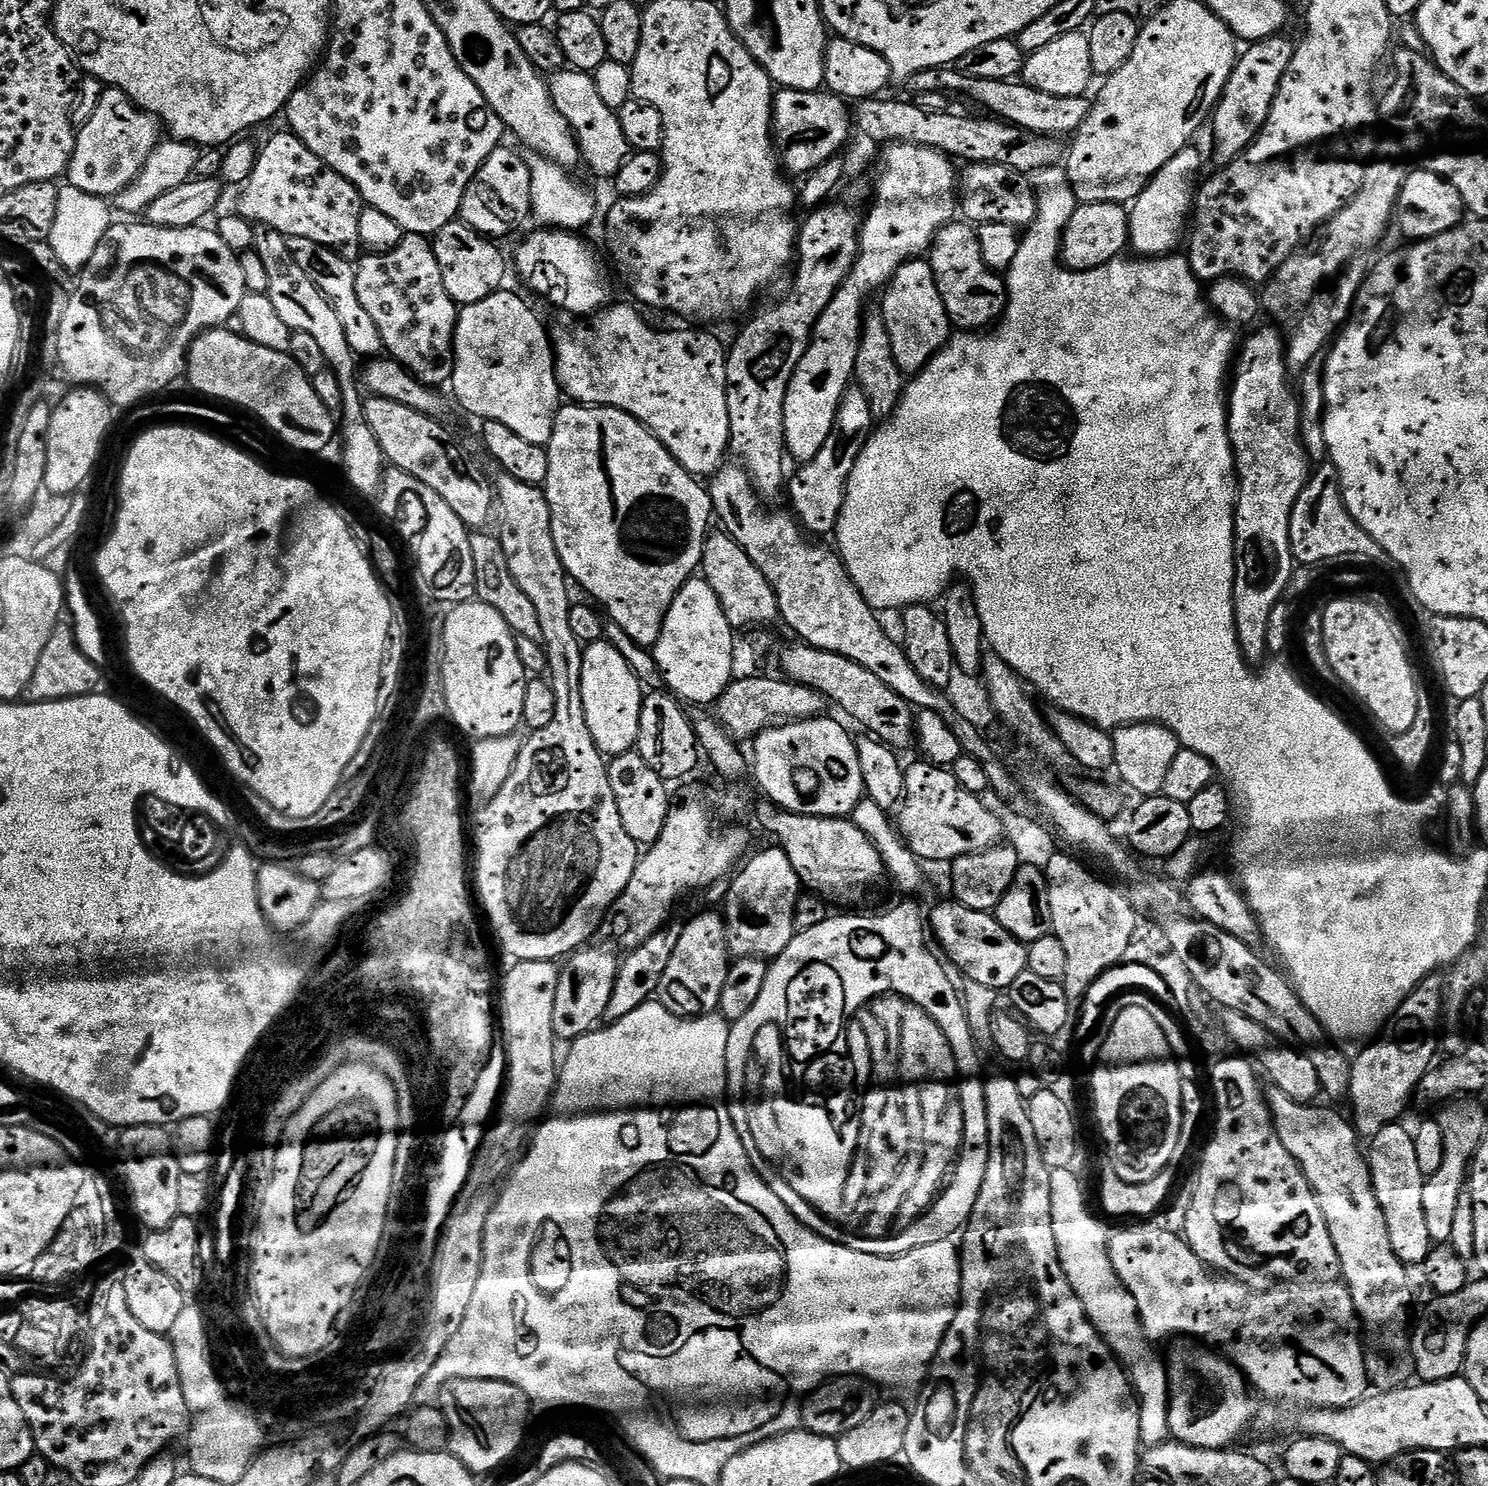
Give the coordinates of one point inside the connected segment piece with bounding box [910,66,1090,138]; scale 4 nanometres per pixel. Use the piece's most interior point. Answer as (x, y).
(1017, 103)

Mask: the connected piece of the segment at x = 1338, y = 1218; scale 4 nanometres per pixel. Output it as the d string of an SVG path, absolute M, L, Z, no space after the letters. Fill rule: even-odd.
M1269 1083L1262 1095L1274 1122L1274 1130L1282 1146L1290 1150L1294 1162L1304 1172L1306 1182L1314 1190L1318 1198L1318 1207L1322 1209L1322 1218L1326 1218L1326 1230L1330 1230L1330 1238L1334 1241L1334 1250L1338 1250L1340 1274L1343 1283L1347 1284L1354 1298L1356 1315L1362 1325L1362 1343L1364 1360L1368 1363L1368 1383L1373 1389L1389 1392L1395 1388L1403 1388L1413 1379L1416 1363L1412 1358L1410 1341L1410 1324L1408 1328L1408 1311L1412 1308L1412 1288L1408 1285L1409 1269L1394 1254L1394 1246L1390 1246L1390 1230L1386 1230L1386 1214L1378 1206L1378 1198L1372 1189L1372 1175L1368 1169L1368 1161L1362 1151L1361 1137L1350 1123L1349 1117L1332 1108L1316 1108L1312 1104L1294 1102L1278 1086Z

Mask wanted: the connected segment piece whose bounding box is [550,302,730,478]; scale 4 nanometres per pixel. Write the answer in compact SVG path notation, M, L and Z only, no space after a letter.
M609 303L600 309L599 312L592 313L587 318L577 319L572 322L569 328L560 328L557 332L551 333L552 347L556 354L556 376L560 379L560 387L563 395L569 401L589 406L599 406L601 408L617 408L623 412L629 412L640 424L645 424L666 446L666 450L671 454L691 476L697 478L708 478L715 473L716 469L725 463L730 449L728 439L730 438L730 410L726 410L726 344L723 344L712 332L659 332L656 328L651 328L646 321L640 317L639 307L631 308L628 304Z

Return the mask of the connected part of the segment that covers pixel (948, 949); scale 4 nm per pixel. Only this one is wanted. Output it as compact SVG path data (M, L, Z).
M948 898L945 904L940 904L930 916L930 932L936 935L936 940L940 943L939 951L945 957L949 956L954 963L960 967L961 977L981 983L982 986L990 986L997 990L1006 990L1018 978L1018 974L1028 971L1028 945L1024 944L1010 930L1006 930L997 922L992 912L979 912L970 910L964 904L957 904L955 899Z

